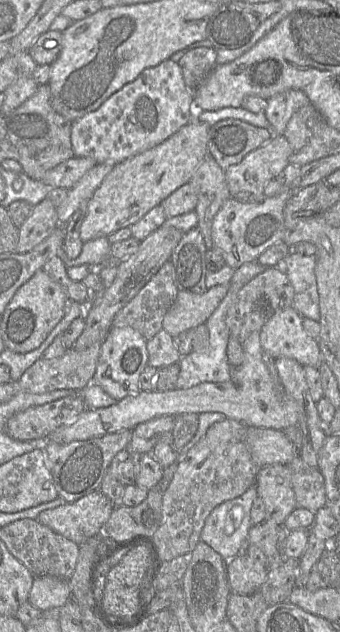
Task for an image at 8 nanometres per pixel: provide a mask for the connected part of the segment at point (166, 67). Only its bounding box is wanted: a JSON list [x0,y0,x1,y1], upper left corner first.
[71,59,195,164]

